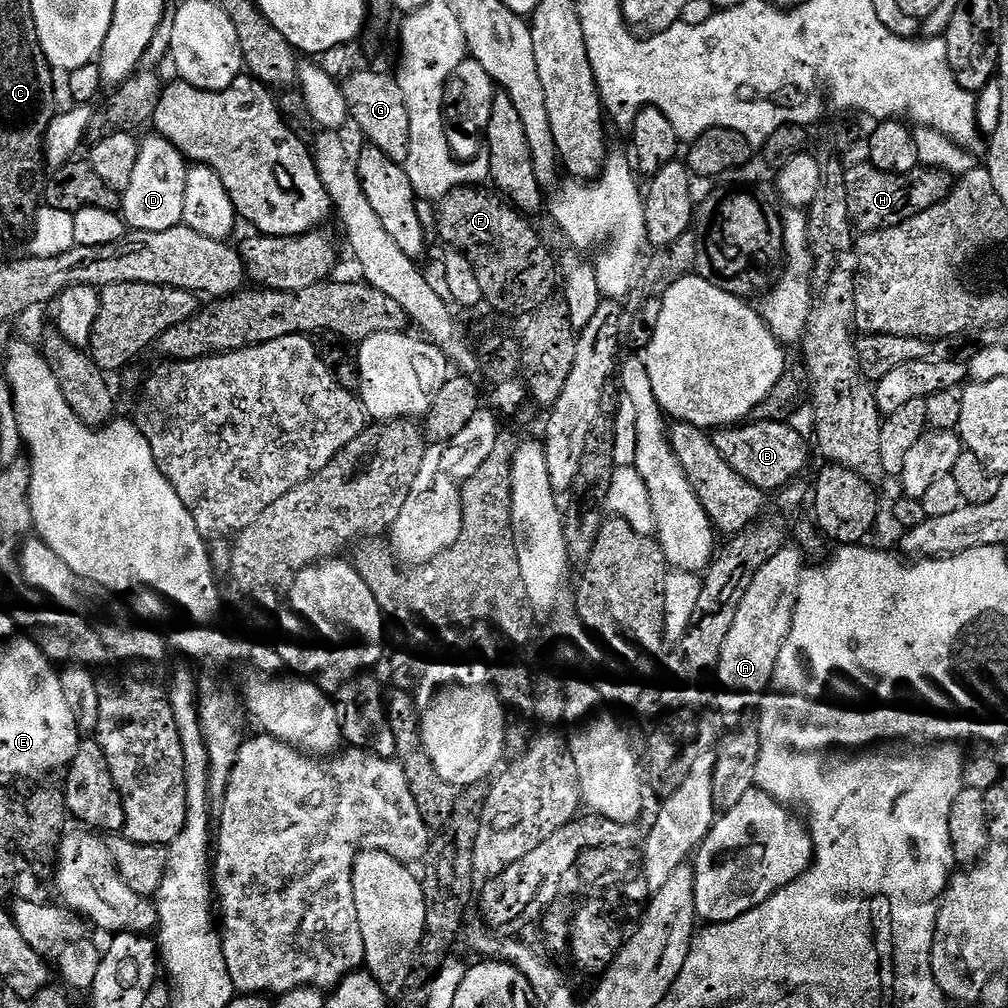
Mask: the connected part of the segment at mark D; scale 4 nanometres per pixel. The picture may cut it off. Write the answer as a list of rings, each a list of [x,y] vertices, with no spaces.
[[[151,134],[140,140],[138,162],[130,177],[130,186],[122,194],[122,219],[134,232],[161,232],[184,223],[186,210],[186,174],[190,164],[184,155],[162,135]]]

